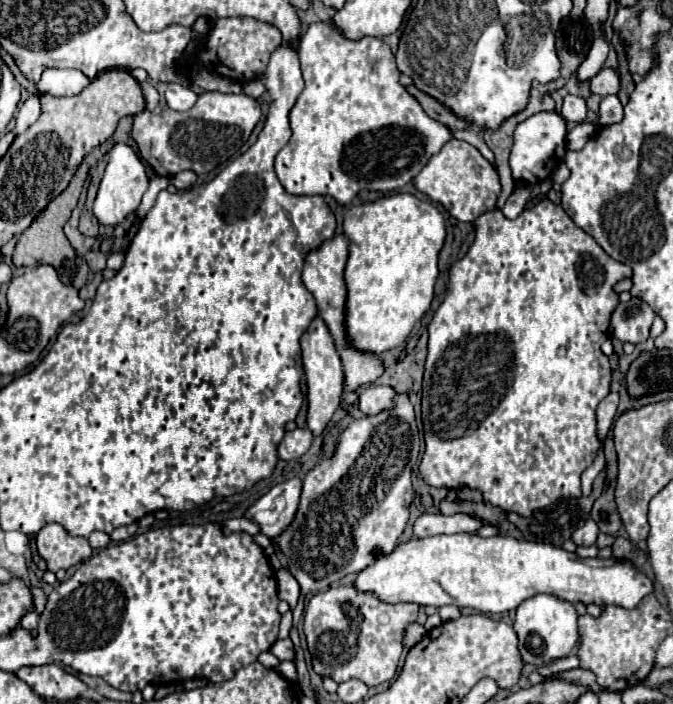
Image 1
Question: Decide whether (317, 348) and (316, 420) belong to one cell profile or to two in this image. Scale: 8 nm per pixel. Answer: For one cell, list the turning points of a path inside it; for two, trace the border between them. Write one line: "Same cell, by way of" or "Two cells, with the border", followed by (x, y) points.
Same cell, by way of (313, 355)

